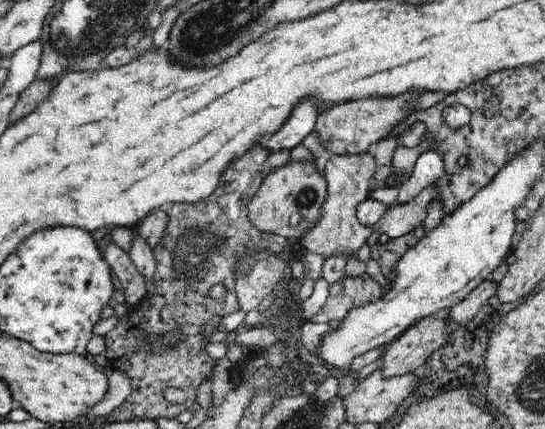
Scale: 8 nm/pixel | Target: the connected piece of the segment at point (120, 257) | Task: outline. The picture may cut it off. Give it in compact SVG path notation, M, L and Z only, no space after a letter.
M107 241L102 246L101 252L106 263L119 279L126 303L129 306L139 303L142 298L149 294L147 281L138 273L137 267L124 249L121 249L113 241Z

